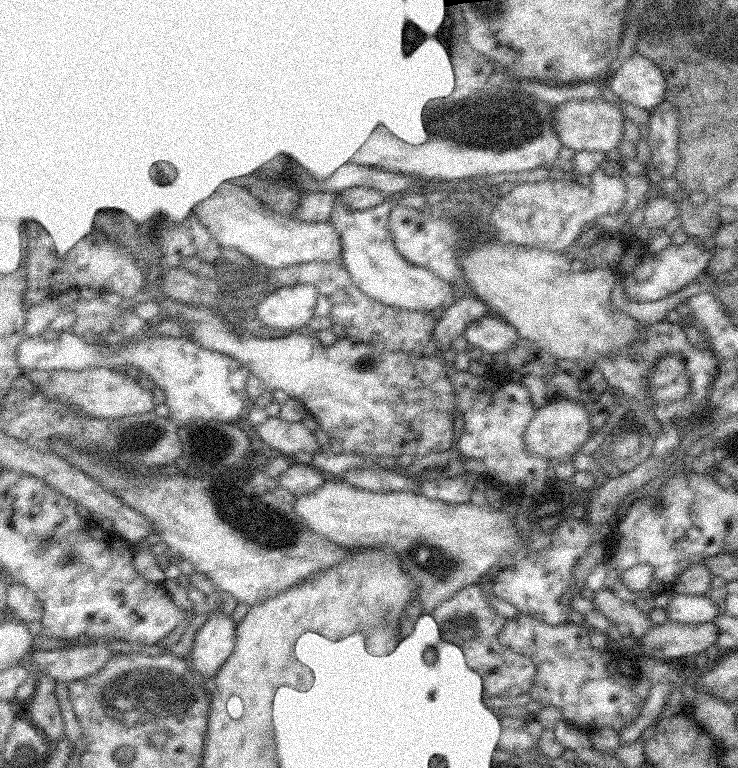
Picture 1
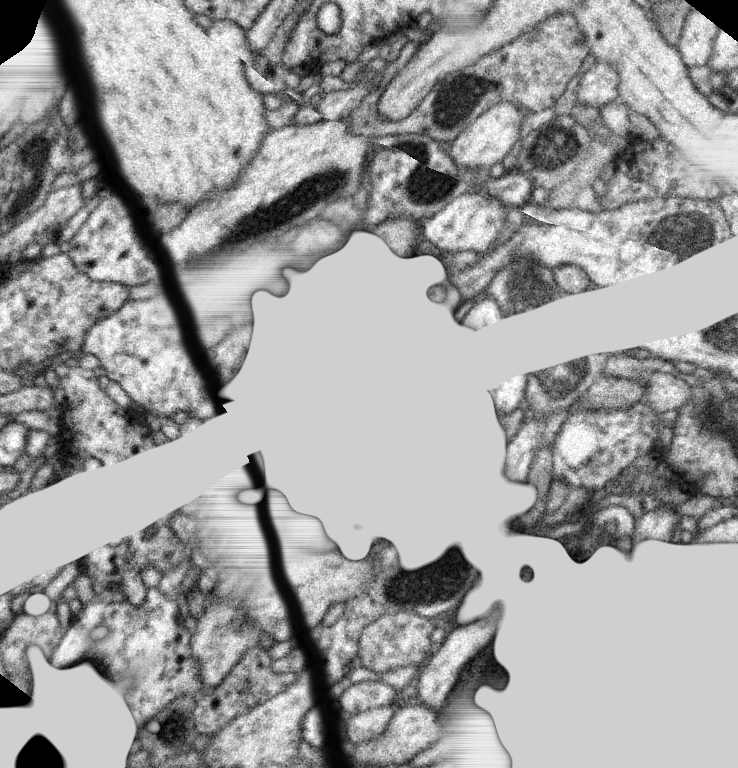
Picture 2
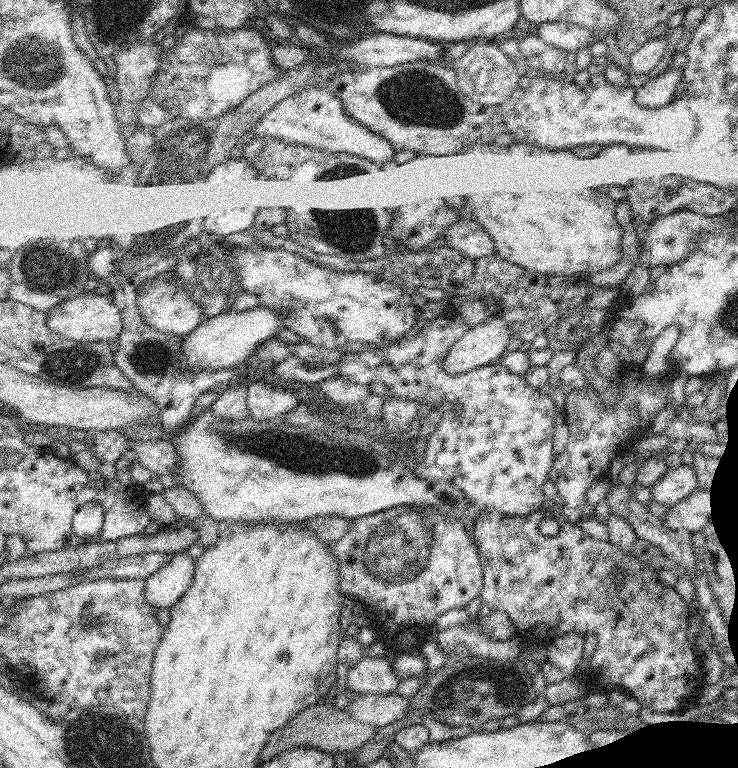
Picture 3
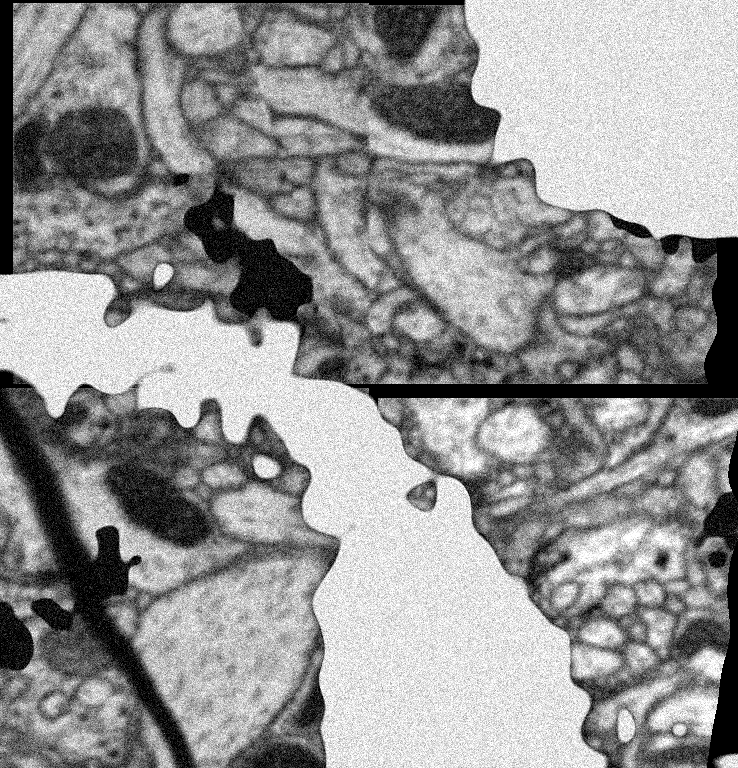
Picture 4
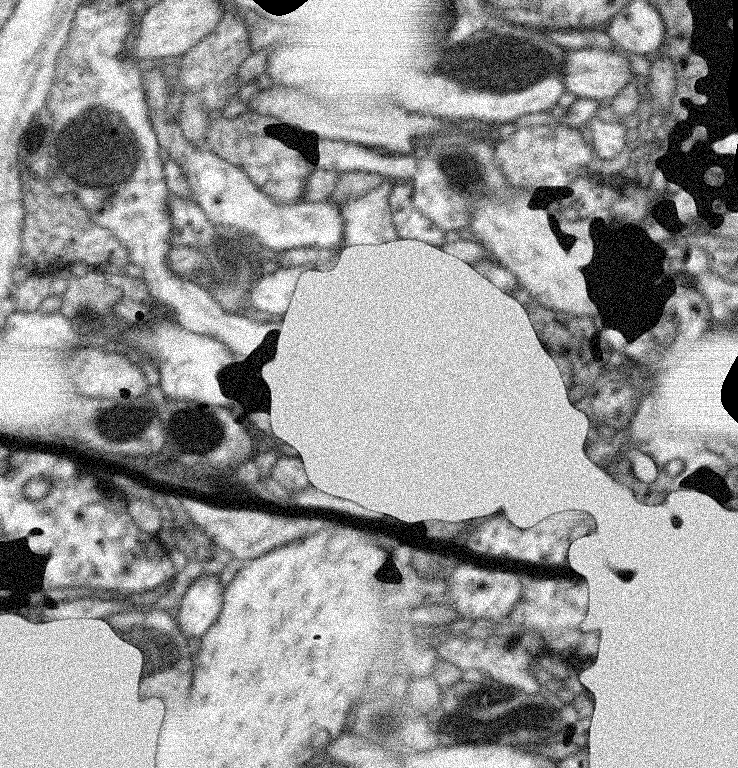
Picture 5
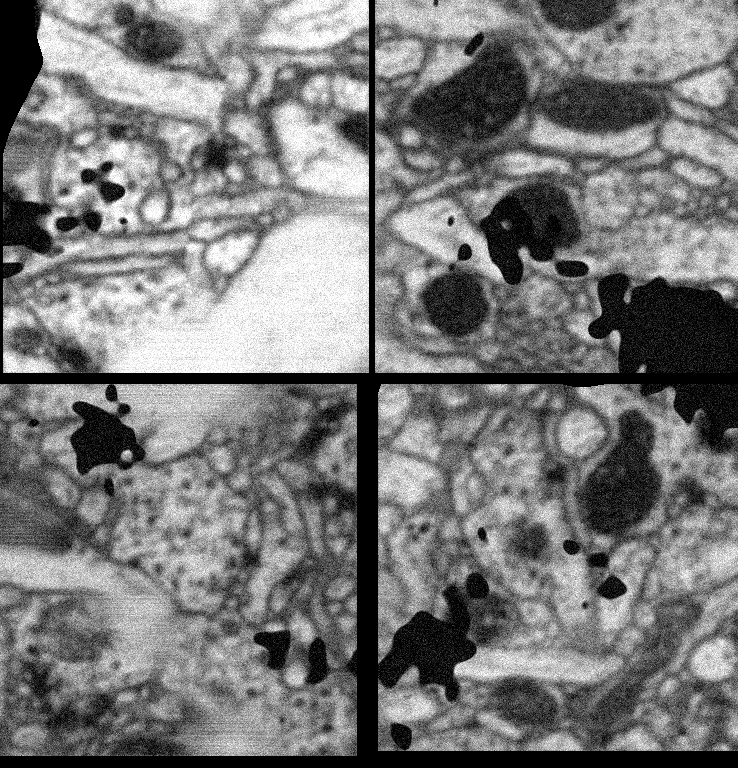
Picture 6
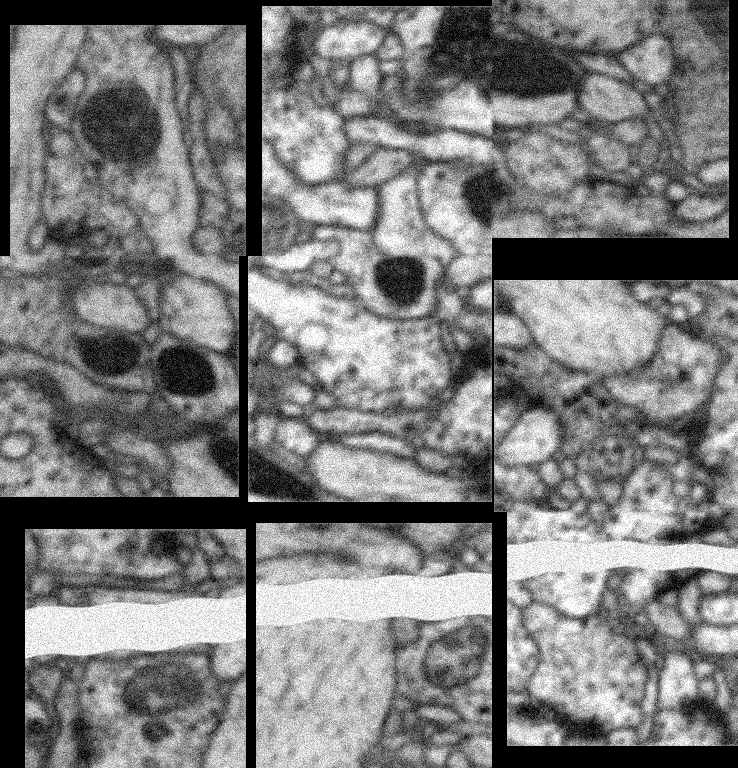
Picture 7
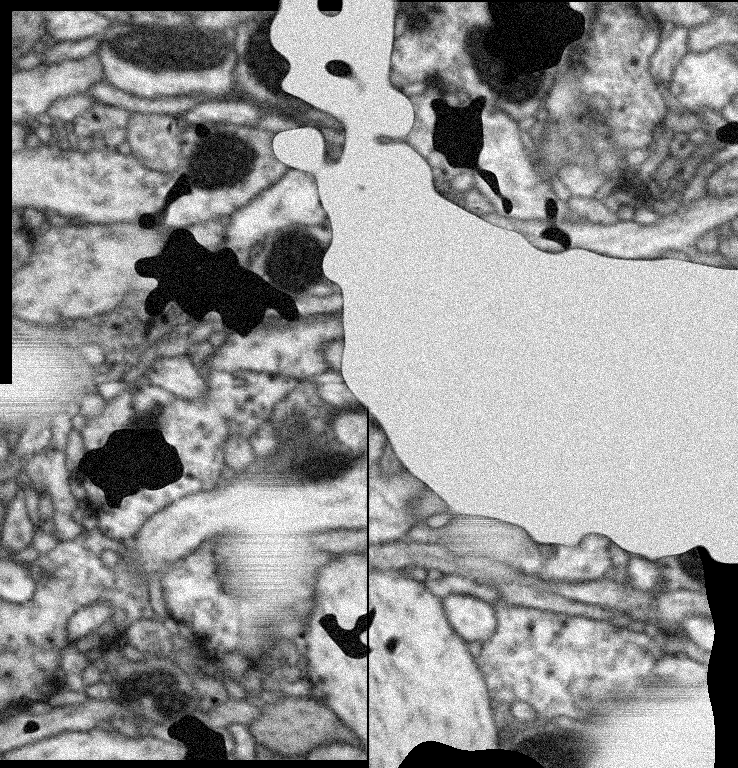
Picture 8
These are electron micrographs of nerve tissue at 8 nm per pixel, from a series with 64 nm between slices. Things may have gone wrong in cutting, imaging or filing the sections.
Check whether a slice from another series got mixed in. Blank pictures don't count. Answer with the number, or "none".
none

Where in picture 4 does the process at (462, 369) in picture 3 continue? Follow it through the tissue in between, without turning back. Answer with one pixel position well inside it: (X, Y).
(515, 434)

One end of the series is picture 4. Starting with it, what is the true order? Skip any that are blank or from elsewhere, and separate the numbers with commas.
4, 1, 5, 7, 2, 3, 6, 8

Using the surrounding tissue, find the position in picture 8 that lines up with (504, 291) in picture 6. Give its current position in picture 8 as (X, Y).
(250, 243)

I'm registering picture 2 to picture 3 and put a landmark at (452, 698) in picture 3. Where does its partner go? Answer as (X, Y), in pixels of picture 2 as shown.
(26, 167)

